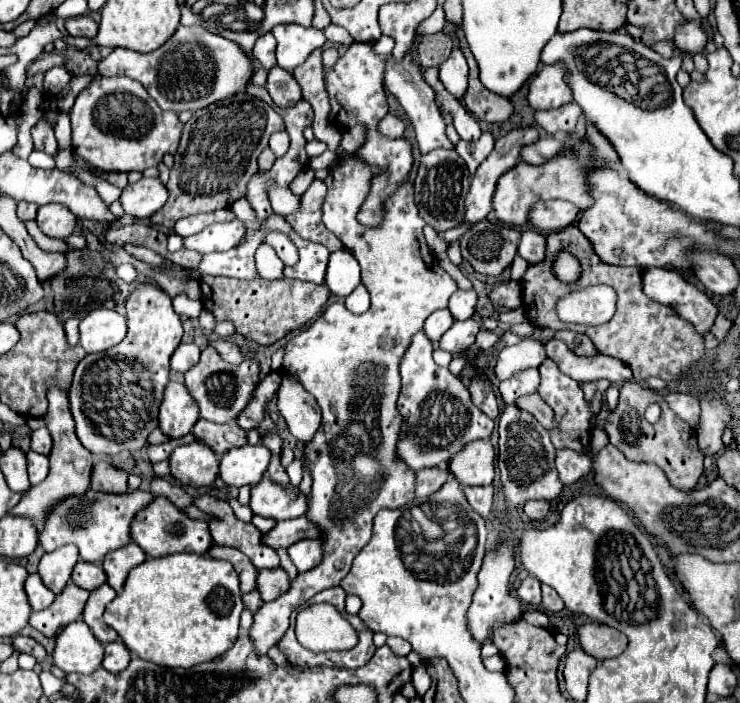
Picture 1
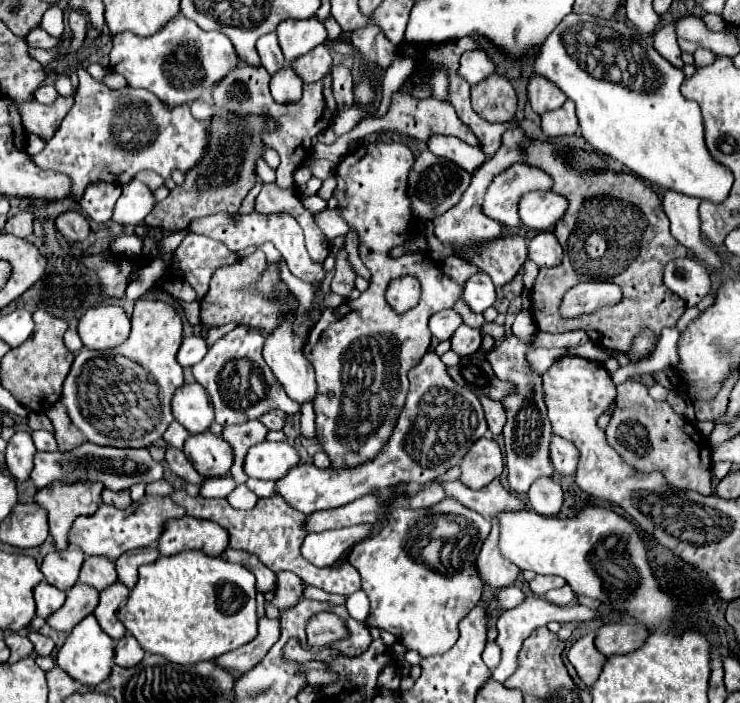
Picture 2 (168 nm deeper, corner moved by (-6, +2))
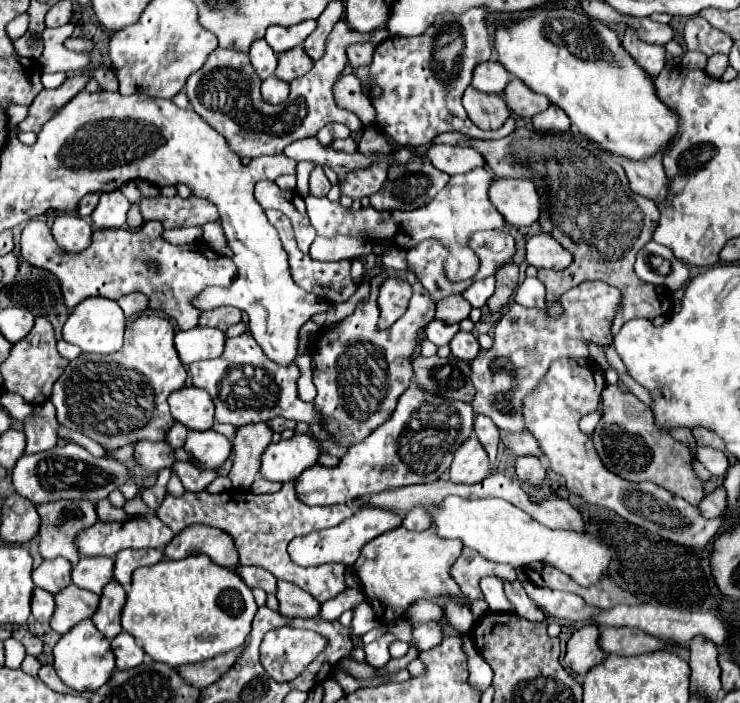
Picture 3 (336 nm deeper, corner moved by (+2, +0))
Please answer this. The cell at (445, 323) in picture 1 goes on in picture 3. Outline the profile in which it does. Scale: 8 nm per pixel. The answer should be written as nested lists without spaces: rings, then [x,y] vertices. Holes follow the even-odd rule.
[[[432,320],[426,328],[426,338],[434,342],[436,346],[446,346],[454,338],[454,334],[460,330],[458,324],[448,324],[442,320]]]

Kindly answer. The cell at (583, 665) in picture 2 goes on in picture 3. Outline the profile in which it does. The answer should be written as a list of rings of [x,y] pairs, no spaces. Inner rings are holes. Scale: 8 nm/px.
[[[584,624],[568,640],[564,662],[576,674],[586,674],[592,666],[596,666],[604,660],[606,654],[598,646],[598,636],[600,636],[598,624]]]

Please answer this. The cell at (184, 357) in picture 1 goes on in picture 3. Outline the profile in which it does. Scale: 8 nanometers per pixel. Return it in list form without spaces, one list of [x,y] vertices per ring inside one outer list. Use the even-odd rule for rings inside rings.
[[[196,326],[186,332],[180,330],[174,338],[178,356],[186,366],[198,360],[222,356],[224,342],[226,334],[220,328],[204,328],[204,326]]]

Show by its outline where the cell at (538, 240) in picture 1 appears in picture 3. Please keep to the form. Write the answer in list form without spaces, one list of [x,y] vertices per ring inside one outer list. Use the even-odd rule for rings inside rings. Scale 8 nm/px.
[[[536,234],[526,244],[526,262],[536,268],[564,270],[572,264],[572,254],[550,234]]]

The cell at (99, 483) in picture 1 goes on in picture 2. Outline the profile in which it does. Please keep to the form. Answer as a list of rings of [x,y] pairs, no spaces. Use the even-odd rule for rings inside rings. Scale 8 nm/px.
[[[102,490],[102,502],[112,504],[112,506],[118,506],[118,508],[128,508],[130,502],[132,502],[130,490],[120,490],[120,492],[114,492],[114,490]]]

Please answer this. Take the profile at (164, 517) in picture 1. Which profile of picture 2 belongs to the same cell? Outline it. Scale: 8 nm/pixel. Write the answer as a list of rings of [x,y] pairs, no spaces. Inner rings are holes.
[[[172,518],[172,522],[164,522],[164,534],[160,536],[158,542],[158,550],[162,556],[172,556],[184,550],[202,550],[208,556],[220,556],[224,552],[224,548],[228,546],[228,532],[208,520],[200,520],[200,518]]]

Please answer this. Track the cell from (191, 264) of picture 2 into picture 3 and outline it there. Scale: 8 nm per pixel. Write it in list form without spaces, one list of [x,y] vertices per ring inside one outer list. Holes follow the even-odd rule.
[[[30,220],[26,228],[20,234],[20,258],[30,262],[36,268],[44,268],[52,272],[58,278],[64,304],[68,308],[74,308],[80,304],[80,300],[88,296],[106,296],[112,300],[118,300],[124,294],[130,292],[142,292],[148,296],[148,308],[150,310],[162,310],[166,316],[174,318],[180,326],[180,330],[190,330],[198,326],[200,310],[192,304],[192,300],[208,286],[222,286],[228,288],[232,284],[232,278],[236,276],[236,266],[230,258],[216,254],[212,248],[208,248],[204,242],[192,242],[192,244],[170,244],[162,238],[164,226],[160,222],[146,222],[142,228],[110,228],[110,230],[96,230],[92,238],[92,246],[80,254],[68,254],[58,248],[48,224],[44,220]],[[144,260],[156,260],[160,264],[158,270],[152,270]]]

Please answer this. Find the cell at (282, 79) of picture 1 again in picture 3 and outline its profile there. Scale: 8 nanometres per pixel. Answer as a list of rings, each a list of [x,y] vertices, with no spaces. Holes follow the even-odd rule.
[[[270,76],[268,80],[262,82],[262,98],[268,104],[282,104],[288,98],[288,92],[290,92],[290,84],[276,76]]]

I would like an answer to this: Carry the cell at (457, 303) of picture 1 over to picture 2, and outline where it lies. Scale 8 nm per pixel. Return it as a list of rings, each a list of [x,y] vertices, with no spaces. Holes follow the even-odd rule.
[[[476,272],[464,286],[464,294],[462,294],[464,302],[468,304],[468,308],[476,314],[484,312],[488,306],[494,304],[496,300],[496,292],[494,292],[494,284],[488,278],[488,274],[484,272]]]

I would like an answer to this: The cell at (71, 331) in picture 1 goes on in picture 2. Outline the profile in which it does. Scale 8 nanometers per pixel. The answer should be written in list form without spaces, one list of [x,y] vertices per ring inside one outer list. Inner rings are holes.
[[[74,326],[64,334],[64,342],[66,342],[66,348],[68,348],[68,350],[72,350],[74,354],[76,354],[76,352],[80,352],[80,350],[82,350],[82,346],[84,346],[84,344],[82,344],[82,340],[80,340],[80,336],[78,336],[78,330],[76,330]]]

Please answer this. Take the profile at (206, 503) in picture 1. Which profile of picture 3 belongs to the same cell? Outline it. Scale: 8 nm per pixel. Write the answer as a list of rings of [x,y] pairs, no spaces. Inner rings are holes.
[[[294,482],[283,484],[282,490],[276,494],[252,494],[250,490],[232,488],[222,494],[210,492],[184,492],[180,498],[166,496],[158,508],[158,518],[168,524],[176,534],[192,524],[208,524],[232,534],[234,544],[240,554],[240,564],[244,566],[260,566],[272,572],[276,578],[296,584],[298,588],[312,594],[320,604],[336,598],[346,590],[346,566],[344,564],[322,564],[312,568],[302,568],[294,564],[286,552],[286,546],[292,538],[310,534],[312,530],[324,530],[340,524],[352,516],[352,508],[346,504],[332,506],[308,506],[298,500]]]

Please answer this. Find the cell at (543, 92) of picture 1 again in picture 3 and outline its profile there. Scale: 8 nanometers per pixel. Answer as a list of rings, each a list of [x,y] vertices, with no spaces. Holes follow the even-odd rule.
[[[512,78],[512,82],[504,90],[504,100],[514,114],[524,116],[524,118],[532,118],[550,106],[550,100],[546,96],[532,92],[518,78]]]

